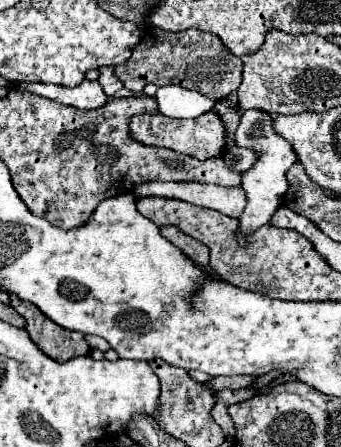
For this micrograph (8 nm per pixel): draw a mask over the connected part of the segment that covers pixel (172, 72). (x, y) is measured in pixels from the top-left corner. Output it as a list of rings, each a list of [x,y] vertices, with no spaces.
[[[146,28],[140,44],[134,48],[130,60],[114,68],[118,80],[130,92],[142,92],[148,82],[158,86],[178,84],[188,90],[196,90],[210,100],[220,100],[238,90],[242,78],[242,62],[232,56],[232,52],[222,44],[220,38],[200,32],[200,30],[182,30],[166,32],[160,28]]]

